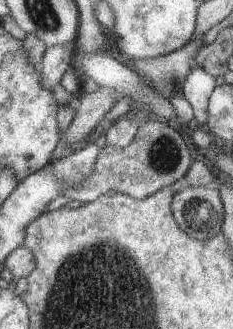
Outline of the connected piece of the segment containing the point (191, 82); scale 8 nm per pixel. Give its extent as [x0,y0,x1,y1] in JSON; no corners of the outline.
[182,65,216,128]

